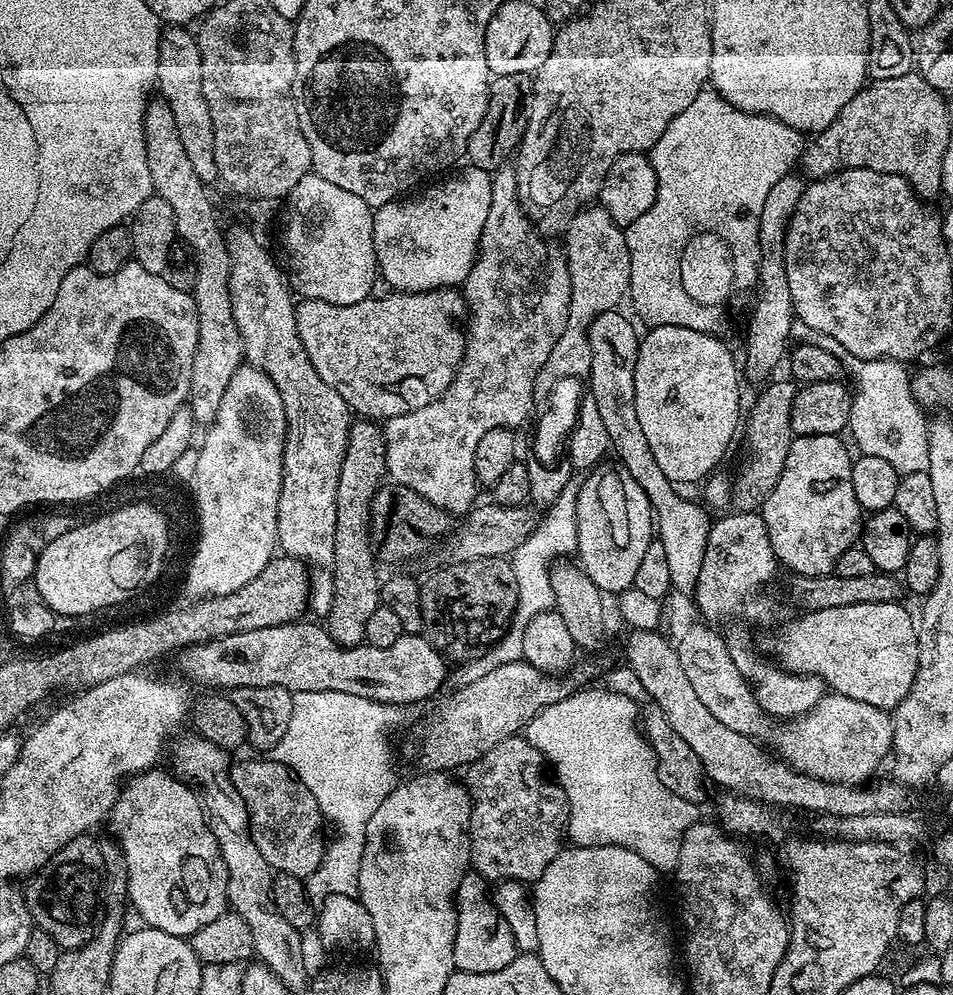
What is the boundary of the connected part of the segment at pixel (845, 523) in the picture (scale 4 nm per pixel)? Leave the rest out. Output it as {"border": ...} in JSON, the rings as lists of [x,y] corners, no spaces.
{"border":[[[797,436],[790,446],[790,454],[786,454],[786,466],[782,466],[782,478],[778,478],[778,486],[770,490],[766,498],[762,515],[766,522],[766,530],[770,538],[770,546],[774,546],[774,554],[781,565],[789,569],[789,573],[797,576],[831,576],[835,573],[838,558],[847,548],[853,547],[859,541],[862,531],[862,509],[858,498],[854,498],[854,482],[852,481],[853,453],[848,453],[848,448],[843,444],[840,436]]]}

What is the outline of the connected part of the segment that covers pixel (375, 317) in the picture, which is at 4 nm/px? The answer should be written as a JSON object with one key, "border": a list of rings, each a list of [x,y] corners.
{"border":[[[435,288],[429,292],[398,292],[393,290],[390,298],[366,299],[362,302],[354,302],[350,306],[338,306],[321,300],[301,299],[296,304],[296,325],[298,326],[298,338],[302,338],[302,346],[306,350],[306,358],[310,358],[310,366],[318,370],[318,378],[326,382],[347,402],[349,408],[357,417],[367,418],[373,422],[383,422],[390,418],[398,418],[402,414],[410,414],[414,410],[422,410],[422,406],[430,406],[443,392],[454,382],[456,371],[460,369],[460,363],[464,357],[464,351],[468,345],[468,333],[466,321],[468,318],[468,304],[464,300],[463,291],[456,288]]]}

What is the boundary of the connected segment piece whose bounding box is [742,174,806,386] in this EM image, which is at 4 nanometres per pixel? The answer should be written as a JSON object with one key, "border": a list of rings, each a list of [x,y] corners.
{"border":[[[789,174],[778,178],[778,182],[770,190],[762,215],[758,217],[758,242],[760,243],[760,265],[756,271],[756,305],[748,316],[748,341],[744,344],[744,360],[742,356],[742,376],[755,386],[765,383],[773,375],[772,372],[785,359],[789,351],[788,335],[794,325],[792,299],[790,298],[790,282],[786,282],[786,230],[790,220],[794,218],[794,210],[798,210],[798,198],[802,198],[806,187],[803,175]]]}

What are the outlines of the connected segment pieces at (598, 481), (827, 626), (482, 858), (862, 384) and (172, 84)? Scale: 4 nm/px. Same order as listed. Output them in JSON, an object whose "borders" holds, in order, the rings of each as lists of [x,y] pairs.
{"borders":[[[[601,462],[584,476],[577,498],[579,567],[604,594],[619,594],[632,587],[634,574],[654,538],[654,513],[642,486],[619,462]]],[[[900,602],[859,604],[834,606],[834,610],[804,612],[797,620],[792,620],[789,624],[781,623],[775,629],[777,632],[772,636],[771,655],[786,671],[796,672],[800,676],[817,676],[832,692],[858,698],[858,702],[870,702],[870,706],[895,710],[902,698],[906,698],[918,670],[918,624],[913,613],[911,616],[902,605]]],[[[517,734],[498,742],[494,750],[486,750],[482,758],[467,765],[466,787],[472,799],[470,814],[471,867],[489,882],[522,880],[535,882],[554,862],[554,858],[565,847],[568,831],[568,799],[562,786],[550,775],[544,755],[523,735]]],[[[856,360],[850,433],[863,455],[885,458],[900,475],[929,468],[928,418],[912,393],[910,372],[899,360]]],[[[168,26],[160,34],[158,58],[159,95],[174,114],[174,126],[178,126],[178,138],[186,150],[198,178],[205,186],[218,180],[218,161],[214,158],[214,122],[210,122],[210,110],[206,106],[206,94],[202,94],[202,54],[198,50],[195,35],[184,26]]]]}

